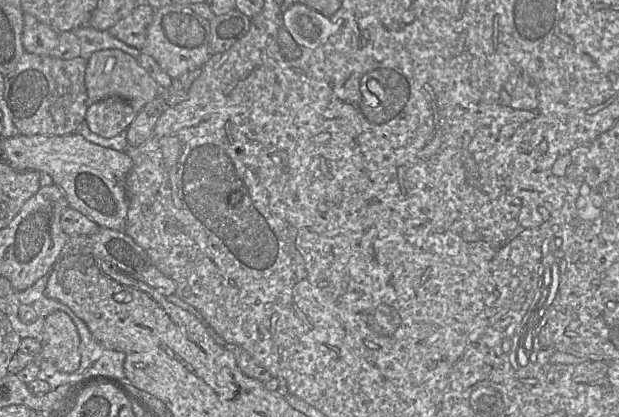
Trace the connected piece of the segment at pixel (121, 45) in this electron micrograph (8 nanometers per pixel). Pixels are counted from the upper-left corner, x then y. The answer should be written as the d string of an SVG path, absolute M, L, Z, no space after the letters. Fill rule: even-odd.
M81 26L76 29L73 29L72 31L78 37L80 42L80 57L86 60L88 60L94 52L100 51L100 50L106 50L106 49L119 49L129 54L130 56L134 57L135 59L137 59L137 57L141 53L141 50L128 46L124 42L111 36L108 31L100 31L90 26Z

